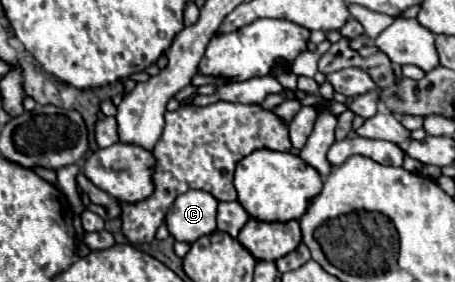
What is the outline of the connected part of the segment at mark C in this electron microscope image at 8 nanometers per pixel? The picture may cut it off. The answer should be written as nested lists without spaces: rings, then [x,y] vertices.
[[[186,191],[166,213],[166,227],[176,241],[194,243],[216,229],[218,201],[206,191]]]

